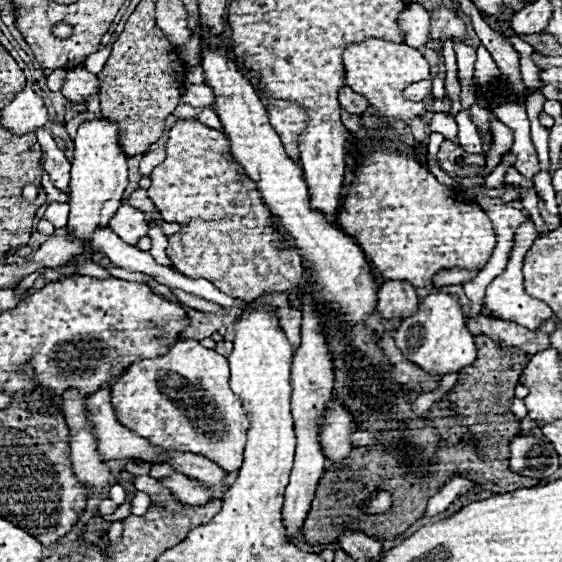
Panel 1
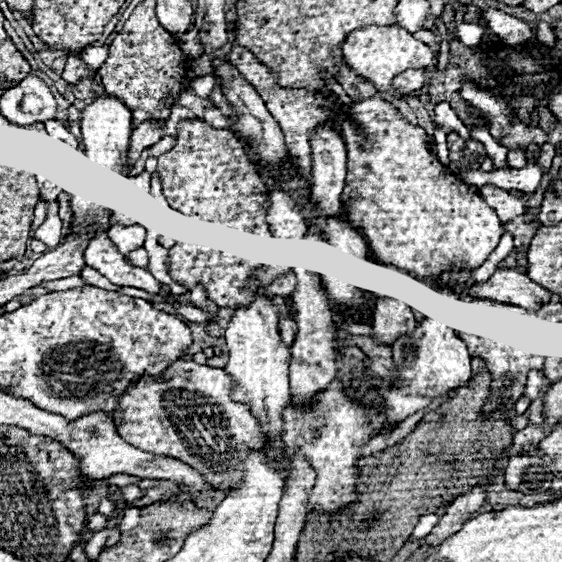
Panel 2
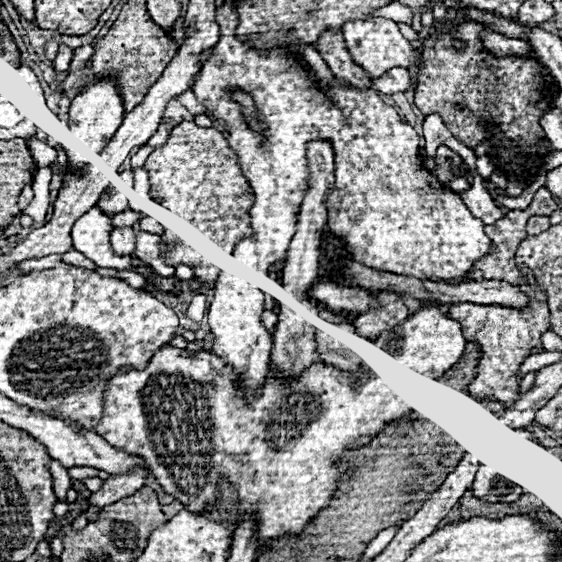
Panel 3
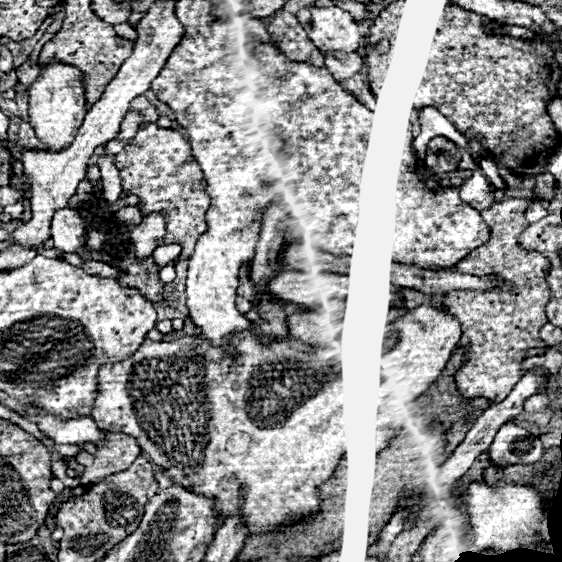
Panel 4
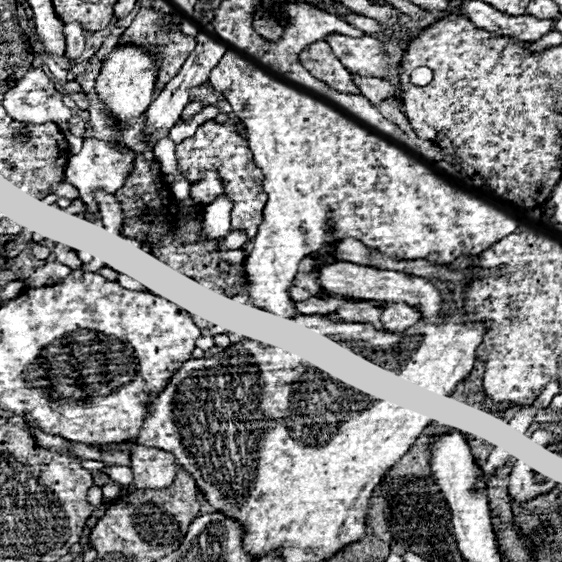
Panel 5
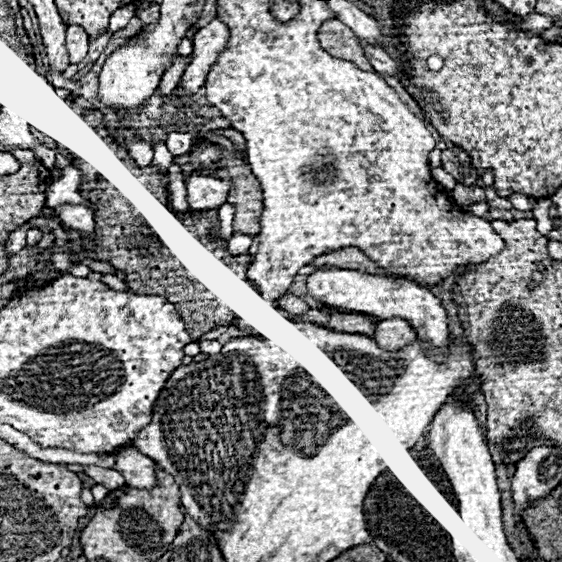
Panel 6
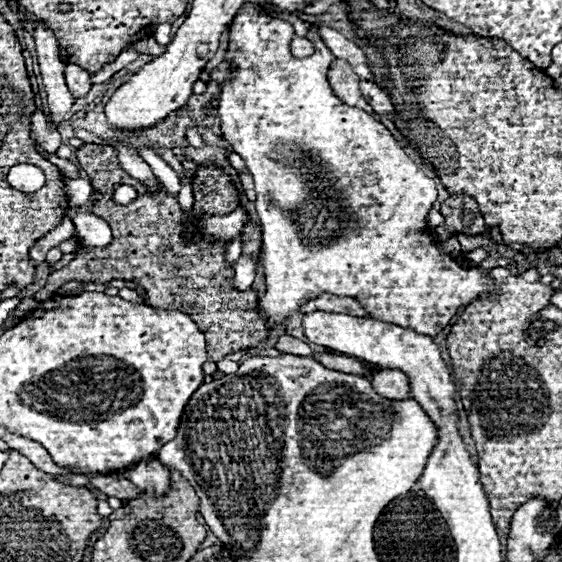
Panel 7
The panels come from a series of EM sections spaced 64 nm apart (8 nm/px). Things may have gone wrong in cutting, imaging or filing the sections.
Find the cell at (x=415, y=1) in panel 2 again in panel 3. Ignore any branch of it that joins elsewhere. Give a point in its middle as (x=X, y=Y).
(x=397, y=12)

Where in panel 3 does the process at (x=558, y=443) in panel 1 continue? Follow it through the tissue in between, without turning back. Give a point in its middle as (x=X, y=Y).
(x=559, y=413)

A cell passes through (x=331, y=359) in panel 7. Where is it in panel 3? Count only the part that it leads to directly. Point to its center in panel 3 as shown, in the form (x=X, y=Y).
(x=333, y=348)

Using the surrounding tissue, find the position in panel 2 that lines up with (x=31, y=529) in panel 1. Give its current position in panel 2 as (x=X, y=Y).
(x=23, y=550)

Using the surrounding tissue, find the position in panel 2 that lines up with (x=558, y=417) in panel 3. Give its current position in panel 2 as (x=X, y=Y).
(x=561, y=444)

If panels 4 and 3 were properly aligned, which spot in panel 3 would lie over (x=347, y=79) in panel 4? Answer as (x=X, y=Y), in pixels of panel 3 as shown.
(x=389, y=92)

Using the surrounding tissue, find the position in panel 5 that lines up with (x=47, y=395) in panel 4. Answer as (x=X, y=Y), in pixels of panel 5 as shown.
(x=89, y=411)

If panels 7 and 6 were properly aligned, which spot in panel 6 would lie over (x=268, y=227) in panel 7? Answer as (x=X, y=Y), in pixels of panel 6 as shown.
(x=267, y=184)

